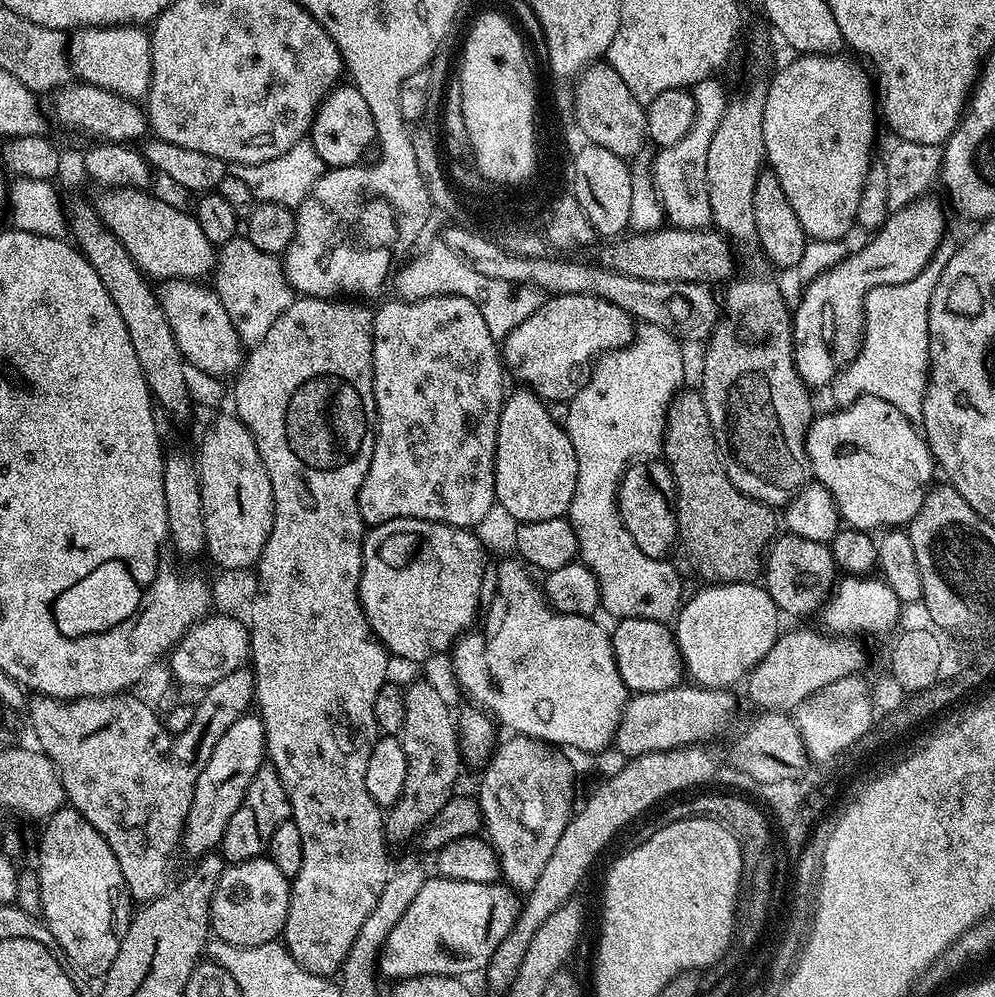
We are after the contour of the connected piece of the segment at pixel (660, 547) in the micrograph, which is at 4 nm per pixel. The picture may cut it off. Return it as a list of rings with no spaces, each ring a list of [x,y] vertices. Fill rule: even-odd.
[[[640,458],[629,464],[628,469],[620,477],[620,489],[616,491],[616,505],[624,528],[630,530],[630,538],[634,538],[634,546],[655,560],[663,560],[673,551],[678,540],[676,530],[676,483],[672,481],[672,471],[660,458]]]

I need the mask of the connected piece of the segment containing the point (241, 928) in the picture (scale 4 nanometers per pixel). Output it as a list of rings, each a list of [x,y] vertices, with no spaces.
[[[267,855],[243,860],[240,864],[229,863],[218,878],[212,895],[212,905],[208,908],[210,928],[215,939],[243,948],[273,943],[283,933],[291,893],[289,877],[284,876],[282,870],[278,870],[278,866],[274,866],[274,862],[269,860]]]

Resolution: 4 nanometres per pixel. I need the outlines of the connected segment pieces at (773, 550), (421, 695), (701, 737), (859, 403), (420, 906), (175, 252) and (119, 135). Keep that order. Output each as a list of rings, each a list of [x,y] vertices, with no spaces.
[[[780,534],[768,545],[762,569],[762,584],[781,613],[789,612],[792,616],[819,613],[827,604],[837,583],[838,569],[828,544],[810,542],[791,534]]]
[[[416,680],[404,688],[406,698],[406,722],[398,737],[406,754],[406,782],[402,782],[402,794],[398,802],[387,809],[384,818],[384,835],[389,841],[408,840],[430,823],[431,819],[454,795],[452,787],[460,776],[460,738],[458,720],[448,709],[444,696],[428,680]]]
[[[681,686],[657,692],[641,692],[633,695],[624,706],[624,713],[616,727],[614,748],[624,758],[640,755],[642,752],[656,750],[672,750],[674,746],[700,746],[711,738],[715,732],[724,728],[728,715],[736,708],[736,700],[727,688],[703,688],[699,686]]]
[[[860,396],[840,406],[837,412],[817,415],[808,425],[804,448],[808,452],[815,483],[830,490],[840,511],[841,521],[847,527],[861,528],[867,533],[871,533],[872,528],[888,530],[893,526],[911,524],[918,510],[922,510],[924,496],[933,483],[932,475],[938,472],[936,460],[928,449],[928,441],[924,439],[921,429],[911,424],[898,406],[877,396]]]
[[[439,874],[433,877],[425,879],[422,890],[414,894],[414,902],[406,906],[406,914],[398,918],[386,938],[378,972],[381,977],[389,976],[389,981],[411,976],[464,978],[467,972],[487,969],[498,942],[510,934],[518,918],[521,901],[503,882],[483,884],[451,880]]]
[[[117,188],[115,190],[101,191],[101,196],[94,200],[96,213],[102,218],[102,222],[126,246],[130,258],[140,267],[145,276],[156,282],[166,280],[191,280],[193,282],[203,281],[203,276],[213,275],[217,249],[202,234],[202,226],[198,226],[195,215],[188,210],[174,210],[174,206],[166,206],[151,191],[139,188]]]
[[[69,82],[63,88],[55,89],[50,99],[52,112],[62,127],[77,128],[88,136],[96,136],[92,138],[97,141],[123,144],[139,141],[149,135],[150,125],[145,109],[137,101],[127,100],[110,90],[102,90],[98,86],[83,82]]]

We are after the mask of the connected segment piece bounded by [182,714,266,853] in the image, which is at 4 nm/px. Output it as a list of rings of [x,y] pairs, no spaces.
[[[246,714],[238,718],[238,722],[234,722],[234,726],[226,730],[226,734],[222,734],[222,738],[218,738],[218,746],[214,746],[210,762],[206,762],[200,769],[198,782],[194,786],[190,814],[184,823],[182,840],[186,848],[188,844],[190,851],[199,853],[201,850],[211,849],[212,840],[223,841],[225,834],[230,831],[234,817],[244,807],[244,795],[254,774],[265,762],[264,723],[260,721],[259,715]]]

